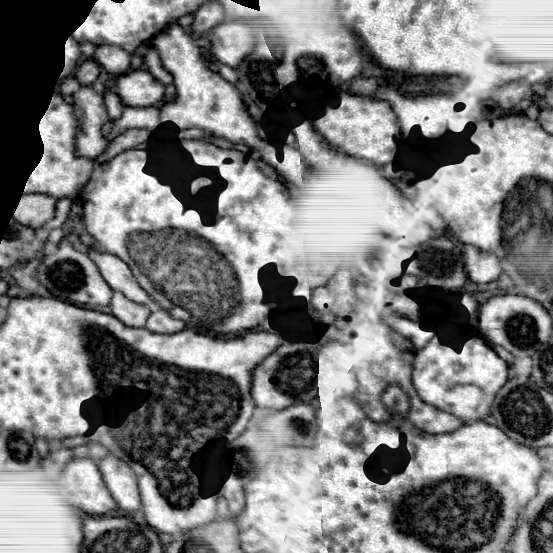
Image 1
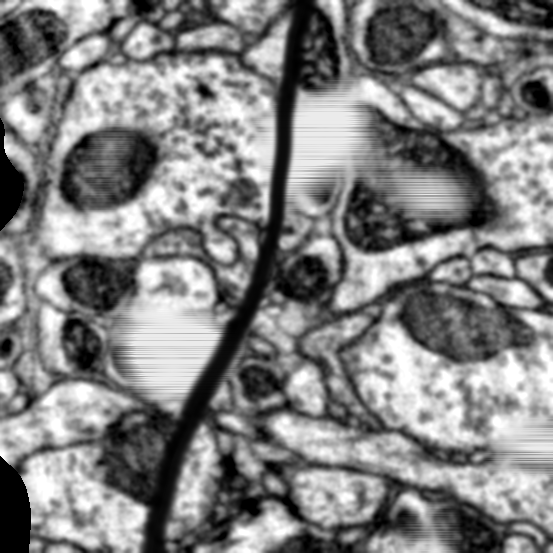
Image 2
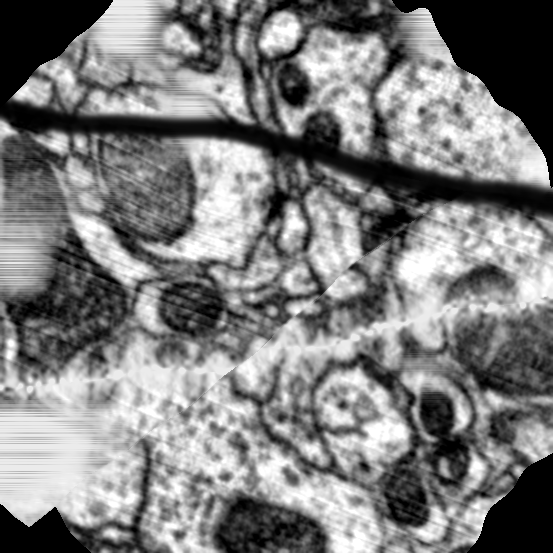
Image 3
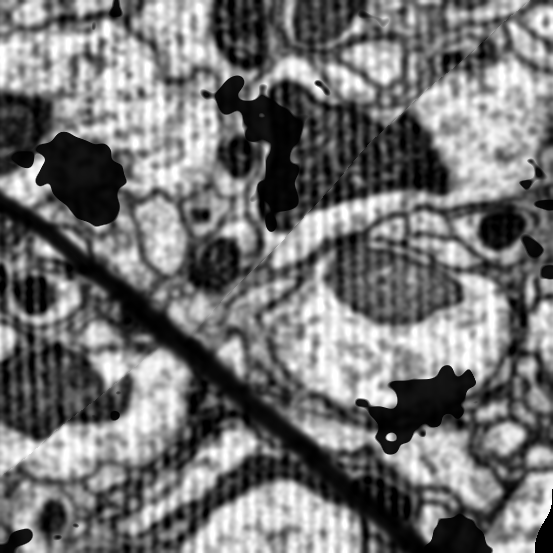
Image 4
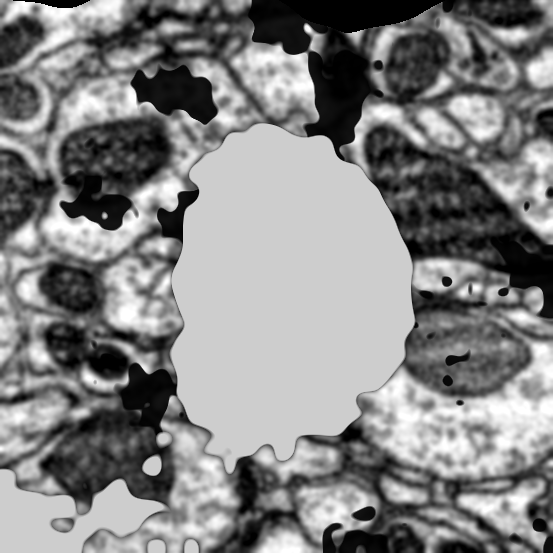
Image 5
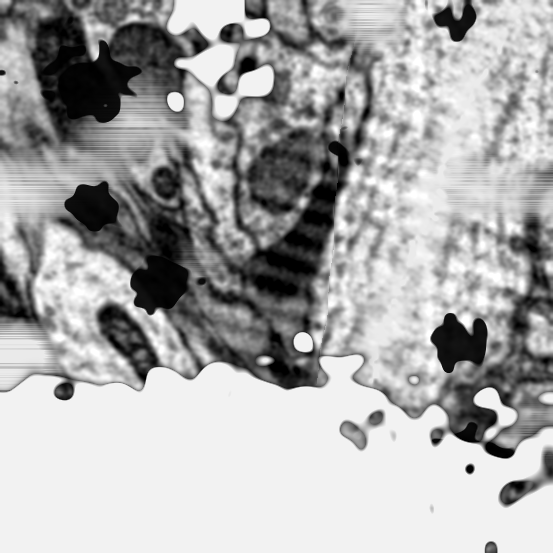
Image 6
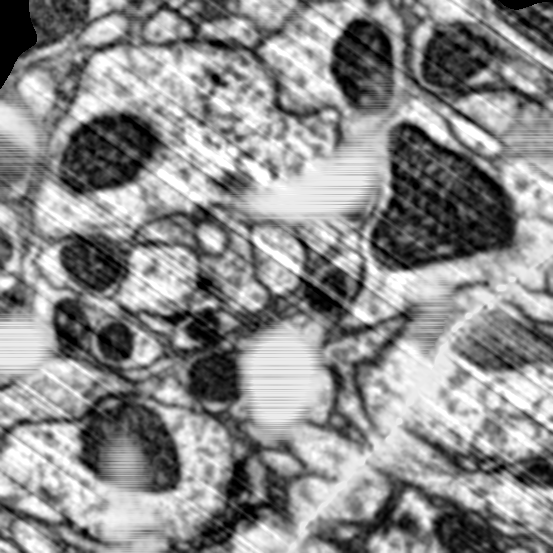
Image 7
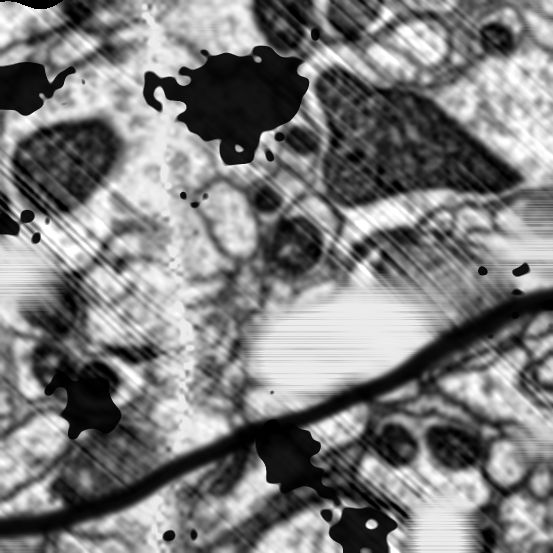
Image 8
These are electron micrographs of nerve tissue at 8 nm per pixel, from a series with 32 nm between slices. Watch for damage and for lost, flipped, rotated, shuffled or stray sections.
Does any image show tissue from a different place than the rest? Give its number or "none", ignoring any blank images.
6

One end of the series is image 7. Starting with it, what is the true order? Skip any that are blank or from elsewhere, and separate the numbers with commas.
7, 2, 4, 1, 8, 5, 3

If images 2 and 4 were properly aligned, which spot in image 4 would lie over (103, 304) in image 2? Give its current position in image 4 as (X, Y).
(11, 239)

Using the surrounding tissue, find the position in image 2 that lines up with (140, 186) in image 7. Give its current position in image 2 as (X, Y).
(140, 203)

